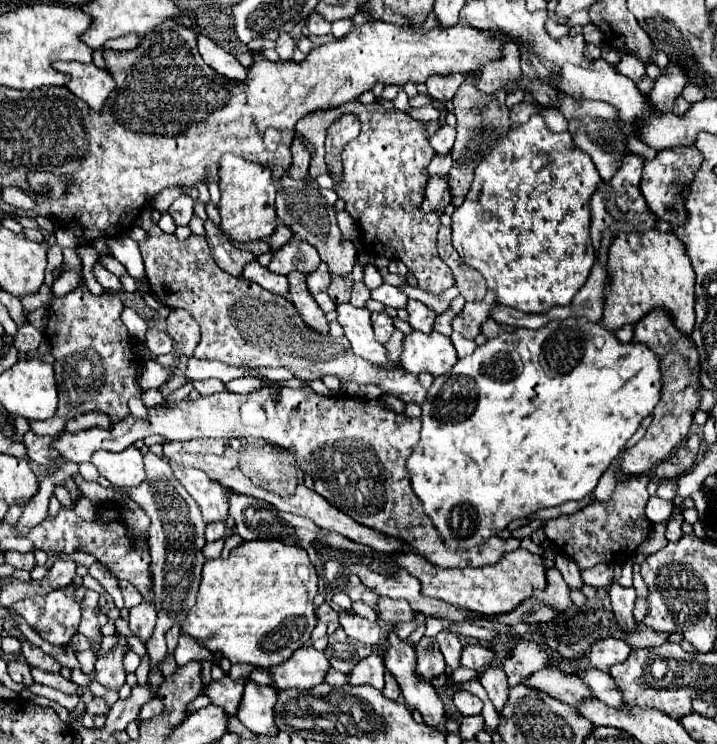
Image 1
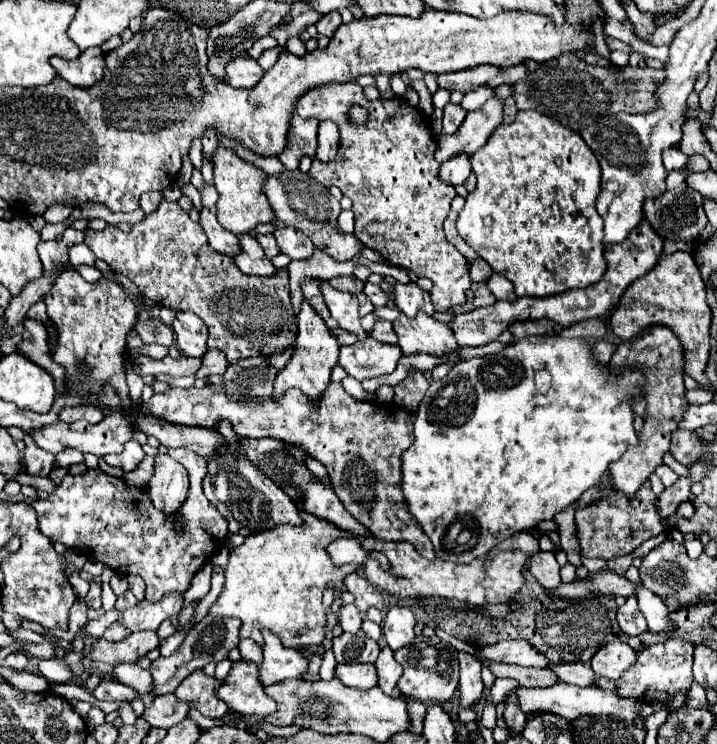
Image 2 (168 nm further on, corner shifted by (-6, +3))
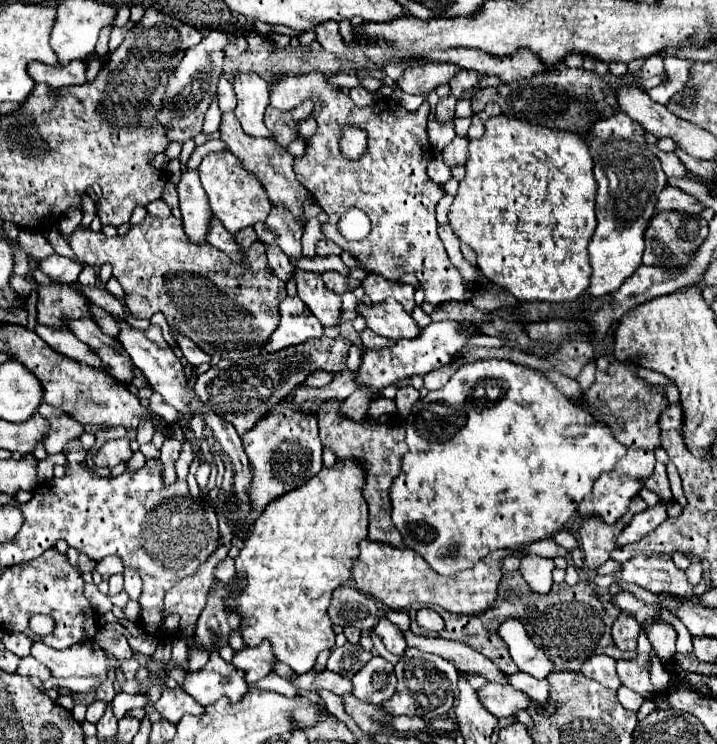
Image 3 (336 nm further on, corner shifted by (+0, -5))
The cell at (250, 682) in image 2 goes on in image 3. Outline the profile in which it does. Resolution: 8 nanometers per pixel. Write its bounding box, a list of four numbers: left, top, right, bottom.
[183,651,247,707]

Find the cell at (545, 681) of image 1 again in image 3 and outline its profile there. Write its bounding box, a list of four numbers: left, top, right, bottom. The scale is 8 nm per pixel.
[403,631,507,683]

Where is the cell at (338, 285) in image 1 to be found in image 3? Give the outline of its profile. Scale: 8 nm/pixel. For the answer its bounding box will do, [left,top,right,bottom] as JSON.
[323,271,361,295]

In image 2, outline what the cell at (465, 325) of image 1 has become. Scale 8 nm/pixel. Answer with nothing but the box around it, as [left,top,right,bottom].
[489,273,517,301]

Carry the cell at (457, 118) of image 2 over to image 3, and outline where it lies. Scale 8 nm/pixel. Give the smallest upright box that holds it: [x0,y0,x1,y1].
[435,95,457,121]

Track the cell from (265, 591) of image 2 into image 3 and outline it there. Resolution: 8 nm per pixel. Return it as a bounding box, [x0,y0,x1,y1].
[229,459,369,675]

